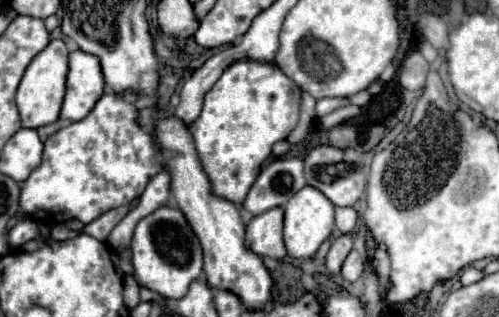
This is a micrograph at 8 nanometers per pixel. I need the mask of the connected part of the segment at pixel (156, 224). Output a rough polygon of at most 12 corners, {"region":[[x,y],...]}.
{"region":[[180,210],[136,226],[136,276],[162,276],[182,298],[202,274],[200,242]]}

